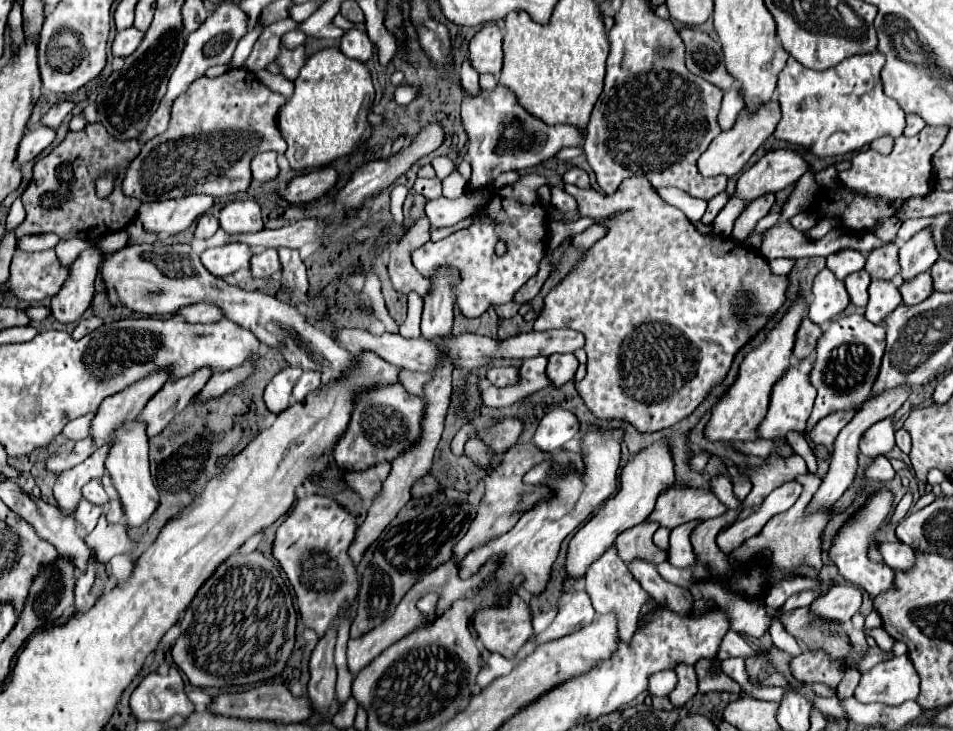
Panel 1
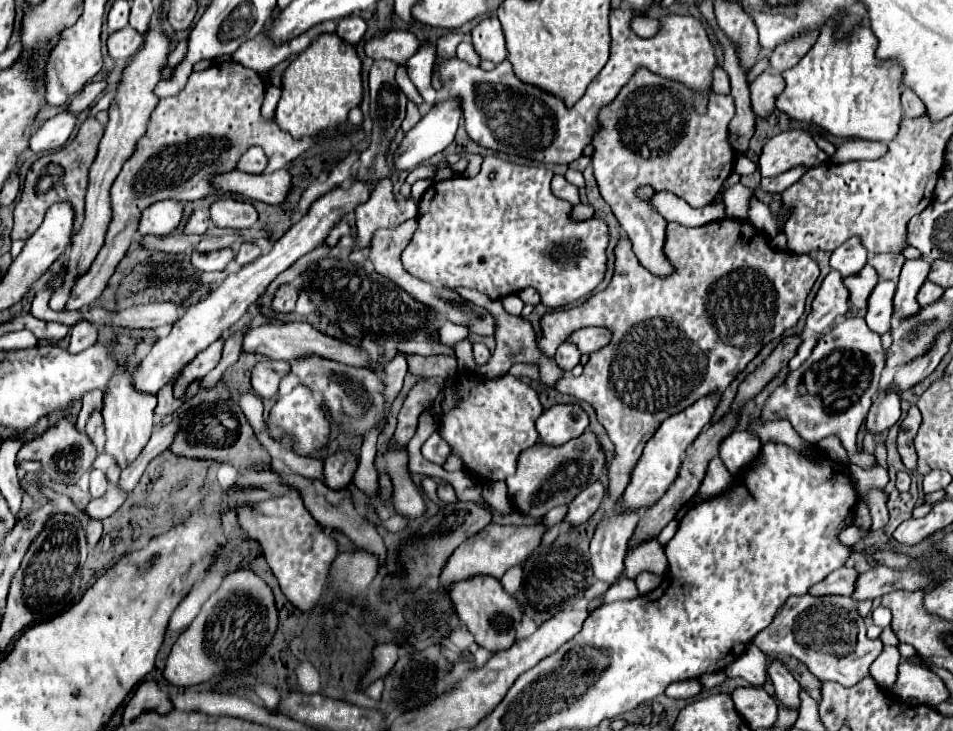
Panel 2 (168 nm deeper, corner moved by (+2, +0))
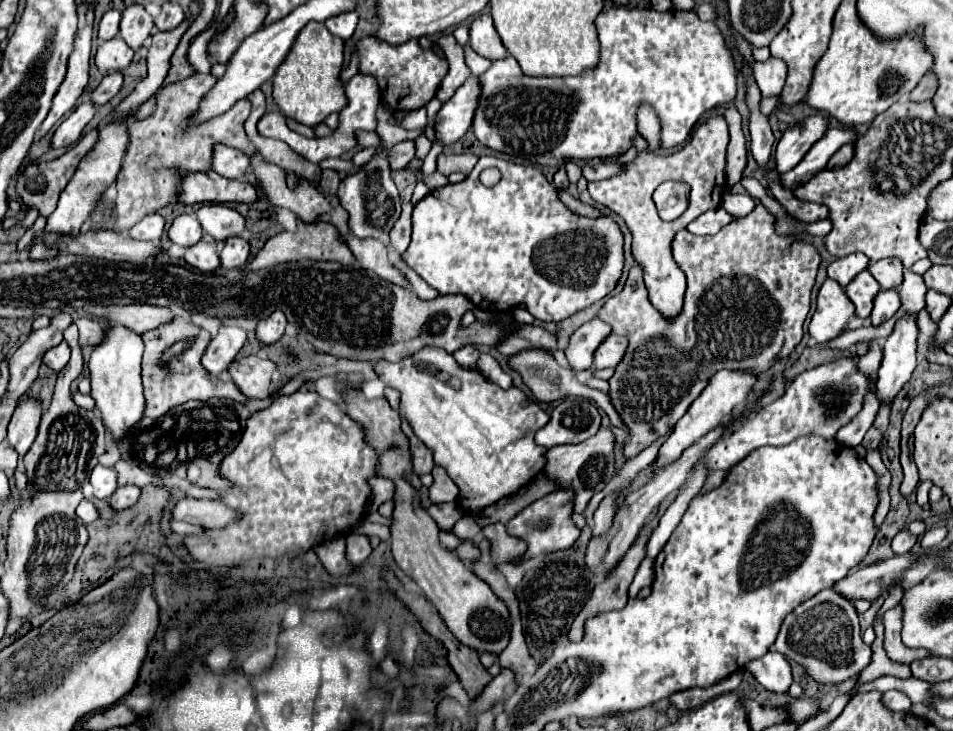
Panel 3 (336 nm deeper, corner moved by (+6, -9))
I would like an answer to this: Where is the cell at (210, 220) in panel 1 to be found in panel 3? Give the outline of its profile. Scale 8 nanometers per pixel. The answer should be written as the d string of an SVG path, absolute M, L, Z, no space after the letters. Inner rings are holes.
M177 216L169 228L169 240L179 246L193 246L201 240L201 226L195 216Z

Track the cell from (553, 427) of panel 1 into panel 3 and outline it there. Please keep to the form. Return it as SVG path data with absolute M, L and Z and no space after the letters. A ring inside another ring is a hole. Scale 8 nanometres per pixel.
M567 398L553 412L549 422L535 434L535 442L543 448L559 444L579 444L591 438L601 426L599 408L591 400Z

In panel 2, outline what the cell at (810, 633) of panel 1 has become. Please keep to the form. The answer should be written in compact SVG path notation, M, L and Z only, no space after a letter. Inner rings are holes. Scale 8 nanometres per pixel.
M841 595L791 597L753 643L767 655L793 655L803 661L817 679L835 681L843 687L853 687L865 679L871 663L883 651L881 639L869 639L865 635L865 621L859 617L855 601Z

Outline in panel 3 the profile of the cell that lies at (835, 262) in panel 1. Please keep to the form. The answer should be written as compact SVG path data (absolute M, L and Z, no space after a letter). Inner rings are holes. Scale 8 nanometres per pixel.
M853 252L847 254L843 258L837 258L835 262L829 264L827 268L827 276L835 282L839 282L841 286L847 286L859 272L863 272L869 264L869 258L861 252Z

